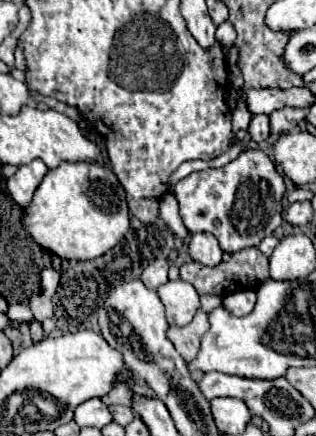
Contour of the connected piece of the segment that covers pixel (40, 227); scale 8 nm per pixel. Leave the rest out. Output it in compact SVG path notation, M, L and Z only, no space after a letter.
M62 162L36 188L24 212L24 226L44 250L64 260L92 260L112 250L130 230L126 192L116 174L100 162Z

